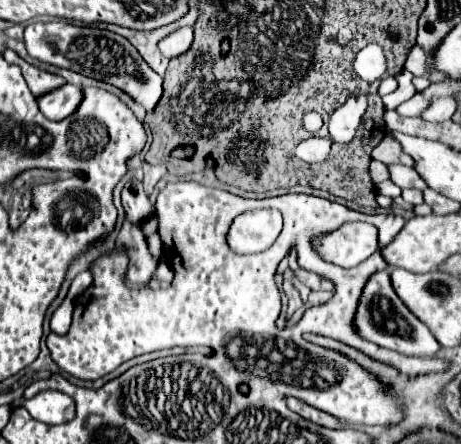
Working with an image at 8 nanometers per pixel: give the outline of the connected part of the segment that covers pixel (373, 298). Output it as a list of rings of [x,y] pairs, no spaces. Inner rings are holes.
[[[385,270],[375,272],[375,276],[371,276],[371,280],[367,280],[367,284],[363,288],[363,296],[359,298],[359,304],[355,310],[353,326],[355,326],[355,332],[363,340],[385,346],[385,348],[395,350],[395,352],[401,352],[405,356],[433,356],[441,348],[437,344],[437,340],[433,338],[433,334],[429,332],[429,328],[425,328],[403,306],[403,302],[395,294],[391,280],[389,280],[389,274]]]

